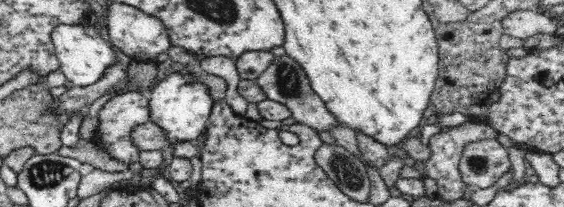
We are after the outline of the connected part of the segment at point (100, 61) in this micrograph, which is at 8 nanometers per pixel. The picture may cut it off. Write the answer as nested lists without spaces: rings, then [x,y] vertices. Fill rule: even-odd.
[[[88,24],[56,25],[50,37],[59,62],[59,69],[74,86],[88,86],[97,83],[110,65],[117,64],[116,55],[110,46],[102,39],[100,33]]]

